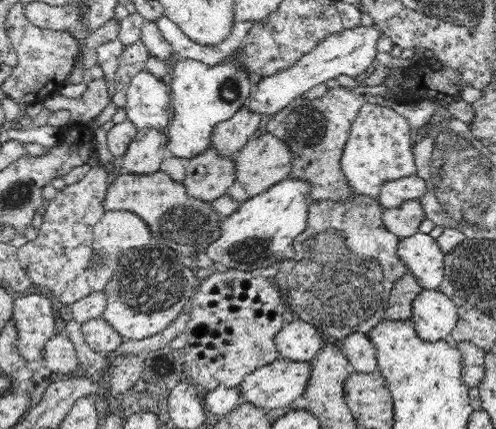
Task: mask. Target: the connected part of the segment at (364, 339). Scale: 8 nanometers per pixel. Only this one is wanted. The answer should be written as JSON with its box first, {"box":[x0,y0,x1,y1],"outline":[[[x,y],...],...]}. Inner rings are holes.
{"box":[338,333,378,374],"outline":[[[352,333],[340,340],[338,346],[347,357],[352,372],[367,374],[378,369],[377,349],[367,334]]]}

